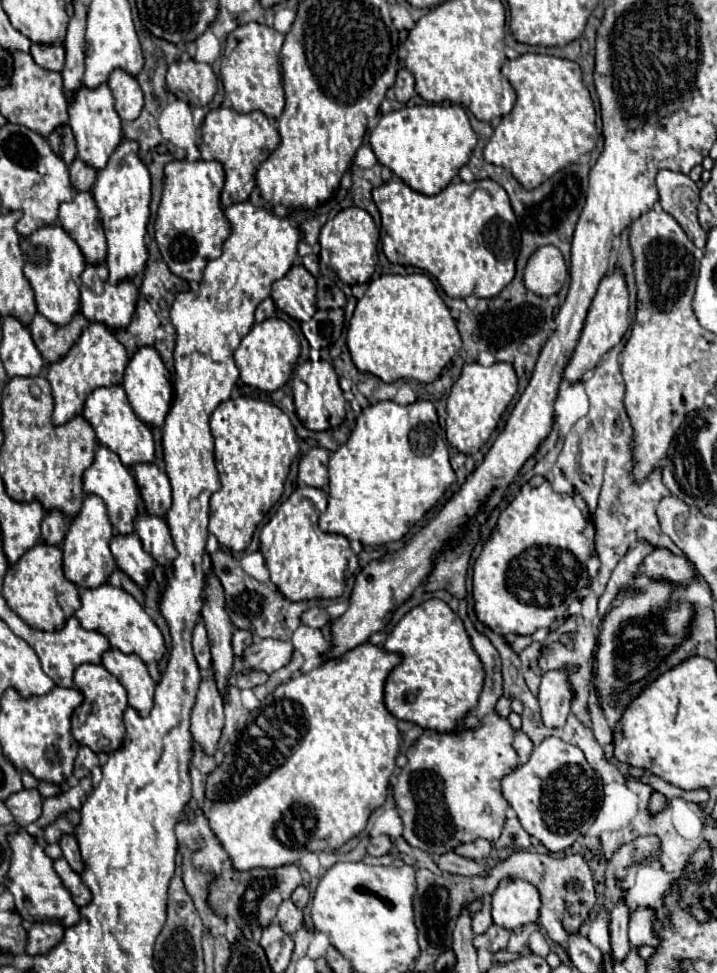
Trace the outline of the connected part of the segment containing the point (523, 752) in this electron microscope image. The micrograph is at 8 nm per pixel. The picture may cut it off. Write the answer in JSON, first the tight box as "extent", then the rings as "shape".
{"extent":[513,732,533,764],"shape":[[[515,732],[515,742],[513,742],[513,748],[517,750],[517,756],[519,756],[519,762],[525,764],[529,760],[529,754],[533,750],[533,744],[531,740],[523,734],[523,732]]]}

